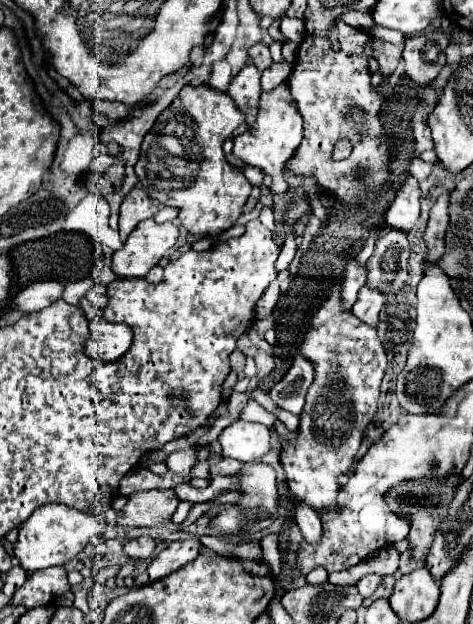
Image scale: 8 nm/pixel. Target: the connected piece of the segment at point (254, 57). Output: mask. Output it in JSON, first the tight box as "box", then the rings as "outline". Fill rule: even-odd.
{"box":[248,43,272,71],"outline":[[[258,43],[258,45],[252,45],[248,55],[250,55],[250,63],[252,63],[252,65],[256,65],[260,71],[264,71],[264,69],[268,69],[268,67],[272,65],[270,49],[268,49],[266,45],[262,45],[262,43]]]}

